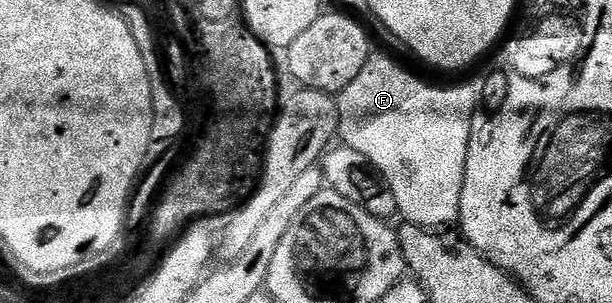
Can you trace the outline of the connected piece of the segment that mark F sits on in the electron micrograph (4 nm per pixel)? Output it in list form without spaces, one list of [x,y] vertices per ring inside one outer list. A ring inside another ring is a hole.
[[[370,57],[363,72],[359,72],[359,76],[355,76],[337,98],[340,141],[367,156],[369,163],[385,177],[391,192],[395,192],[397,214],[406,223],[424,228],[452,227],[459,219],[459,200],[463,196],[467,144],[471,140],[477,93],[471,84],[449,86],[446,90],[441,86],[428,86],[403,67],[396,66],[392,57],[384,57]]]

